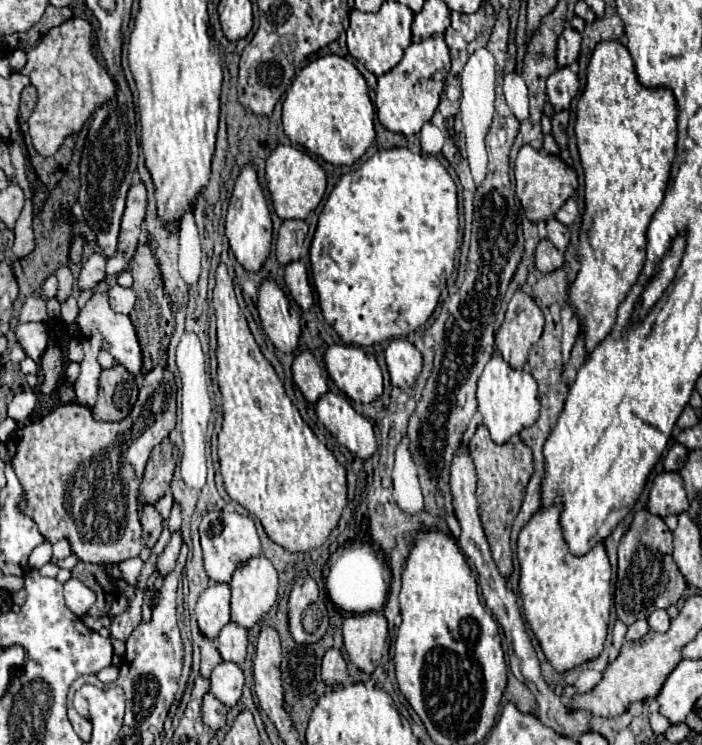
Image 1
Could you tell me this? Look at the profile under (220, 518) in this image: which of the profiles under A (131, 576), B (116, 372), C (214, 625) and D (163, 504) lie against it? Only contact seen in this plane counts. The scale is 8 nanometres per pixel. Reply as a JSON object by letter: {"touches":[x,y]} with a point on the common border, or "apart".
{"A":"apart","B":"apart","C":{"touches":[218,582]},"D":"apart"}

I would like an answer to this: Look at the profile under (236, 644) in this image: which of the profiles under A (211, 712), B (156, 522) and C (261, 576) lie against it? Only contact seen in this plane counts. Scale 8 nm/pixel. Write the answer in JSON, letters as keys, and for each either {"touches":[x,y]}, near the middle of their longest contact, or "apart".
{"A":"apart","B":"apart","C":{"touches":[239,625]}}

